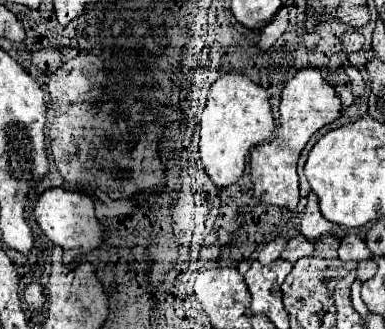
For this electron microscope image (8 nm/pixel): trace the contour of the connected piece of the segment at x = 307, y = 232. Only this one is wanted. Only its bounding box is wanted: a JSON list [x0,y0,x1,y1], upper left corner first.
[301,193,337,239]

